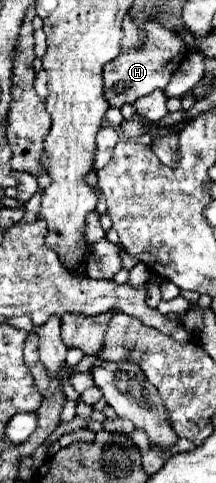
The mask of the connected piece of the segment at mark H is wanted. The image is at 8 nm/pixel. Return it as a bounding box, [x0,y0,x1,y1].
[103,19,187,109]

